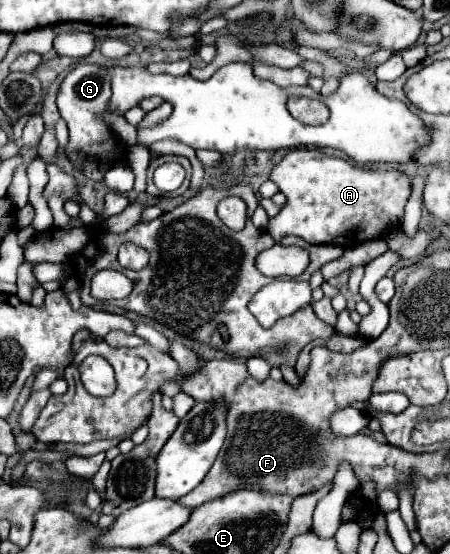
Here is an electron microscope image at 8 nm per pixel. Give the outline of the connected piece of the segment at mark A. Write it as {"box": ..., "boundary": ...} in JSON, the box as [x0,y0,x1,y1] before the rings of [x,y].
{"box":[267,148,409,248],"boundary":[[[311,148],[291,150],[273,168],[271,180],[287,196],[285,208],[269,218],[267,224],[267,232],[277,242],[285,236],[299,236],[309,244],[337,244],[341,248],[351,248],[399,226],[403,208],[409,200],[409,178],[405,174],[397,170],[363,170],[347,160]]]}

